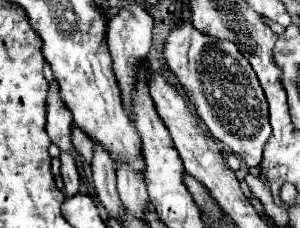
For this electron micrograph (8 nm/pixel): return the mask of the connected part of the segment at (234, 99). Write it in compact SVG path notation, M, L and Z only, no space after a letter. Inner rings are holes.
M183 22L177 24L165 38L163 58L187 92L197 116L203 120L211 136L223 142L247 166L259 166L263 144L271 136L269 110L255 70L239 48L233 42L205 36L193 28L191 22Z

